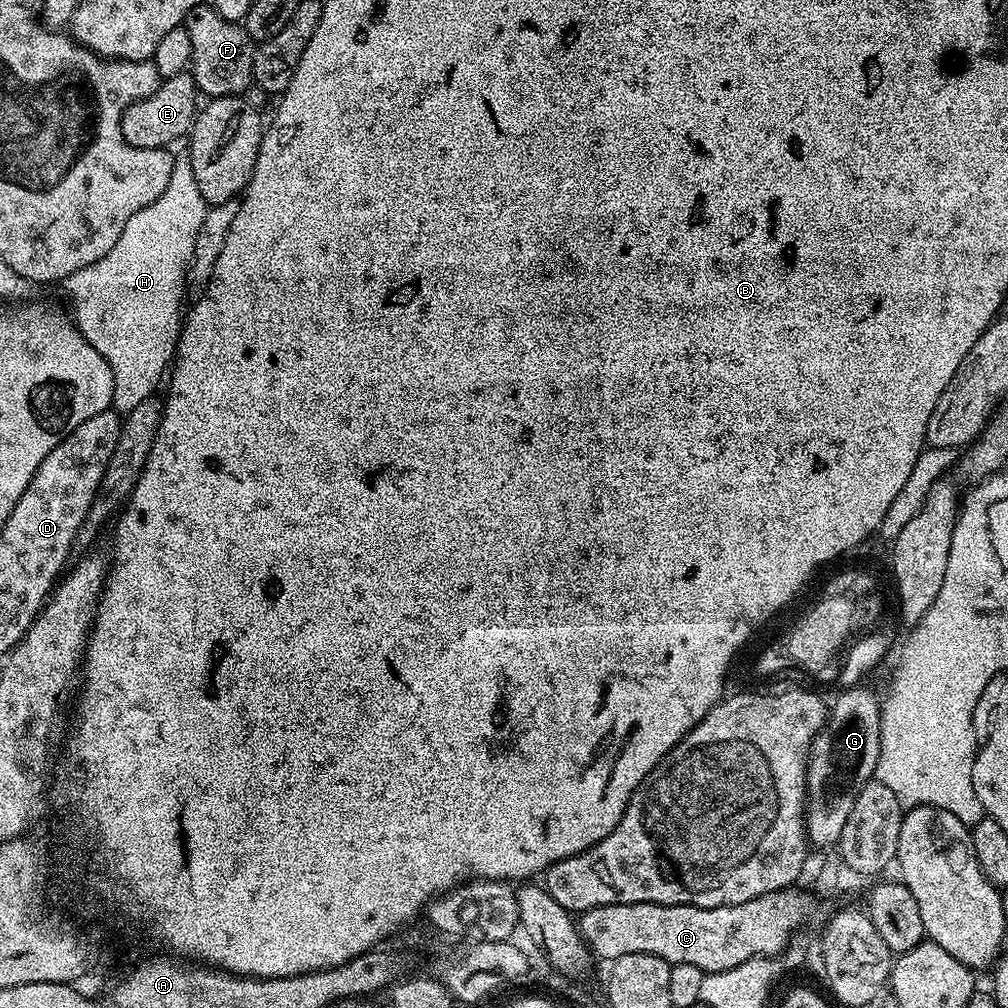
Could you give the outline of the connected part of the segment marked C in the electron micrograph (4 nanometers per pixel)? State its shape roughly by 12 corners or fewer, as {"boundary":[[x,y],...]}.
{"boundary":[[799,887],[738,906],[579,913],[604,962],[654,954],[721,972],[776,958],[808,912]]}

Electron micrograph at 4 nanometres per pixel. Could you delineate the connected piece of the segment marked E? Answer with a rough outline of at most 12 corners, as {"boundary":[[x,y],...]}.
{"boundary":[[191,71],[161,79],[120,120],[135,148],[168,148],[192,131]]}

